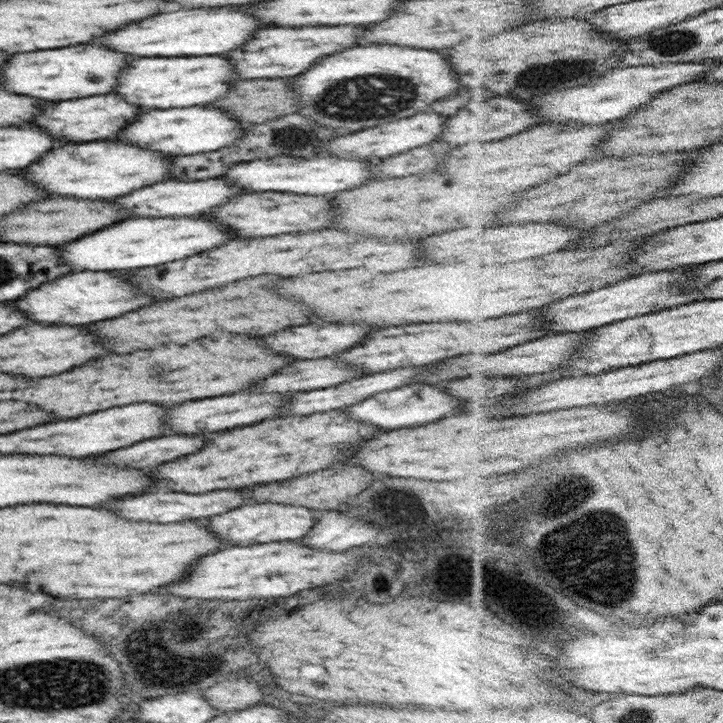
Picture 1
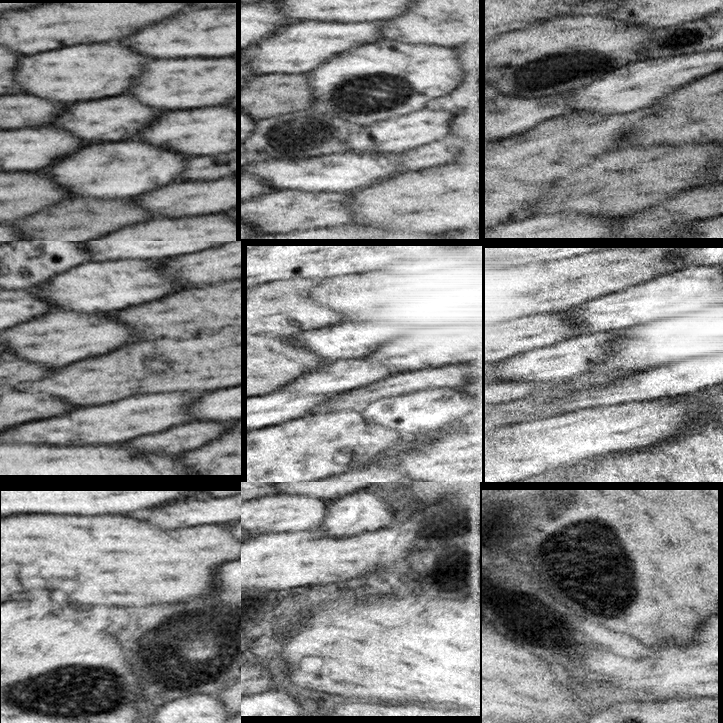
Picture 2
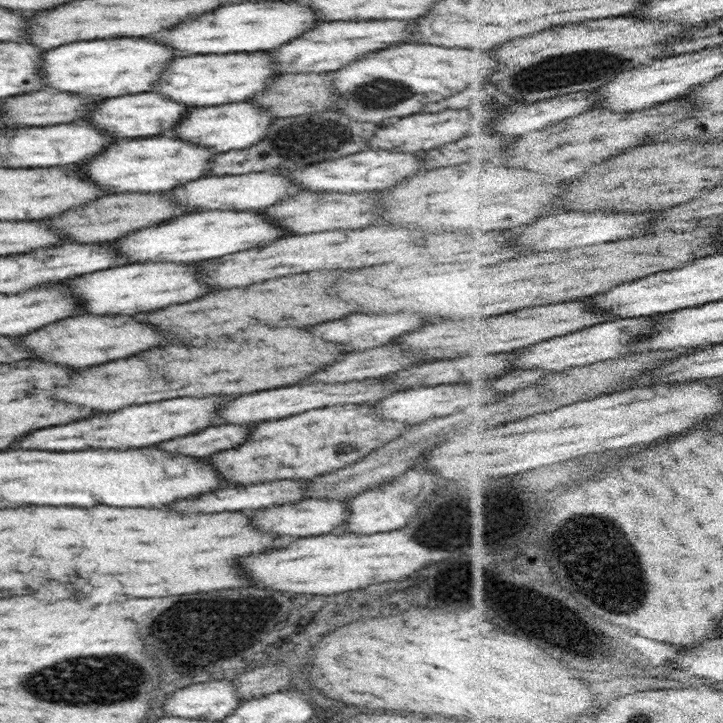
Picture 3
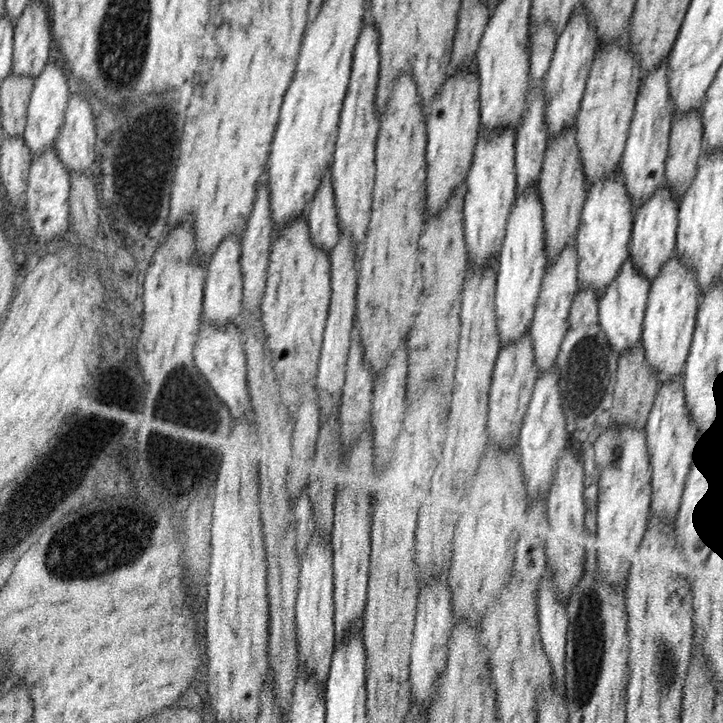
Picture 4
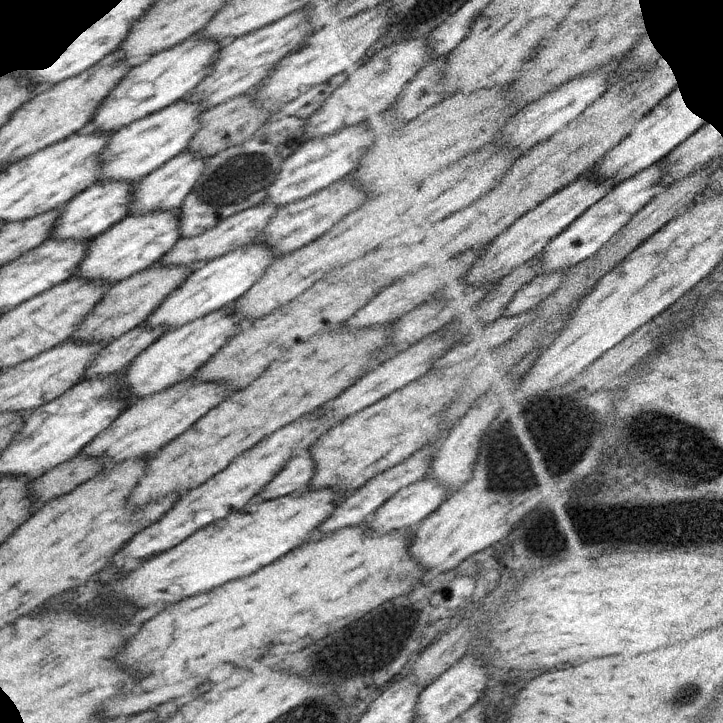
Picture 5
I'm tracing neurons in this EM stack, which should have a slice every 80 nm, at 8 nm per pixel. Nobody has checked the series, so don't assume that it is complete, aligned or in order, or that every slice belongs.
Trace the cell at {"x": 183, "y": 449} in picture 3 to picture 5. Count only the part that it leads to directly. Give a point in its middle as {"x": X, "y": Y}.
{"x": 295, "y": 475}

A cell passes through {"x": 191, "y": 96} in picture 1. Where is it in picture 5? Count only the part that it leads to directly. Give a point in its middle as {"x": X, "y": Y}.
{"x": 140, "y": 149}

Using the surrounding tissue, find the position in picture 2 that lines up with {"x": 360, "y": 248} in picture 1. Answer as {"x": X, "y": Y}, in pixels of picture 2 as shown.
{"x": 365, "y": 253}

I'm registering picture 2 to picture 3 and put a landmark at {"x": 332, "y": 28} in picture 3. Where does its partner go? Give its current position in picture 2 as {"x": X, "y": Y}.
{"x": 328, "y": 26}

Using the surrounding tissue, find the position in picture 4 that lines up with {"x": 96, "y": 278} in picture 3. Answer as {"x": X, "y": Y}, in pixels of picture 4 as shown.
{"x": 512, "y": 128}

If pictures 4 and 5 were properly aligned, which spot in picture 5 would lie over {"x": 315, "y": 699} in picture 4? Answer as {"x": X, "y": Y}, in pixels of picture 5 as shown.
{"x": 649, "y": 178}

